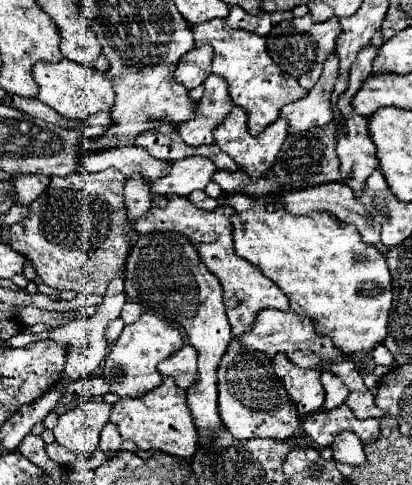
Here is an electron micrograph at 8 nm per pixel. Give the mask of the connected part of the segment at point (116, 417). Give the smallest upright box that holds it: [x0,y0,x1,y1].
[110,377,198,459]

